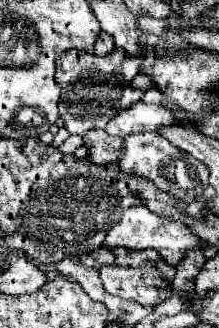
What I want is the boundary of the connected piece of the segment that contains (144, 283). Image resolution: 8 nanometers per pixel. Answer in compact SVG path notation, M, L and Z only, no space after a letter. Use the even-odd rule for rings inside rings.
M152 263L130 269L108 265L100 269L100 279L110 295L132 299L142 305L156 307L172 297L172 283Z

